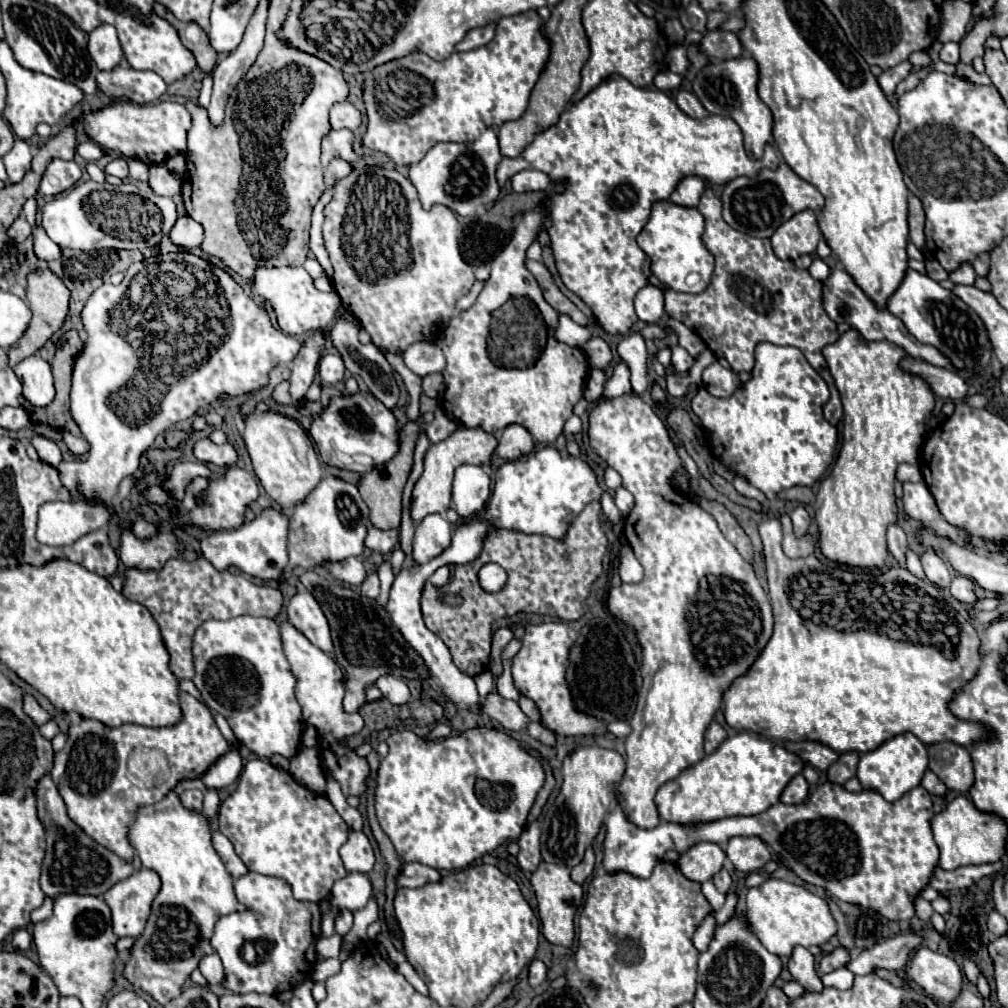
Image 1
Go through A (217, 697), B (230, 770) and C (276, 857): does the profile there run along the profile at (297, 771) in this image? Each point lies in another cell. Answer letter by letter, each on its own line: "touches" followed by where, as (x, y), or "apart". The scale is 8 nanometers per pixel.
A: touches (296, 753)
B: apart
C: touches (303, 785)

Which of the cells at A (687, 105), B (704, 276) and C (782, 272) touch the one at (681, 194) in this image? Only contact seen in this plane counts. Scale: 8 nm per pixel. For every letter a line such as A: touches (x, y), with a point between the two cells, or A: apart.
A: apart
B: touches (680, 204)
C: touches (701, 195)

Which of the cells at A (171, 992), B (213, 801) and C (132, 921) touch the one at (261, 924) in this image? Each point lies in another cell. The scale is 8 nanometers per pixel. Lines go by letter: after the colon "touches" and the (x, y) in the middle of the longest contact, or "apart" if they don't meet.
A: touches (228, 914)
B: apart
C: apart

